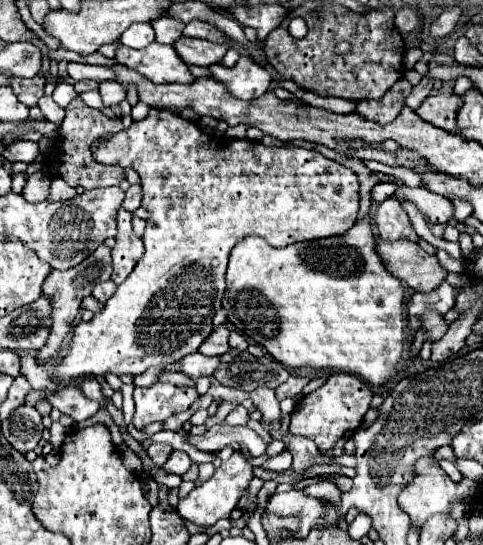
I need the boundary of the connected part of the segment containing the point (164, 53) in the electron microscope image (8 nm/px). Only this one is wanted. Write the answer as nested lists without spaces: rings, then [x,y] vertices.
[[[151,43],[145,49],[129,49],[125,45],[119,45],[115,59],[117,63],[139,71],[155,85],[191,83],[195,79],[171,45]]]

